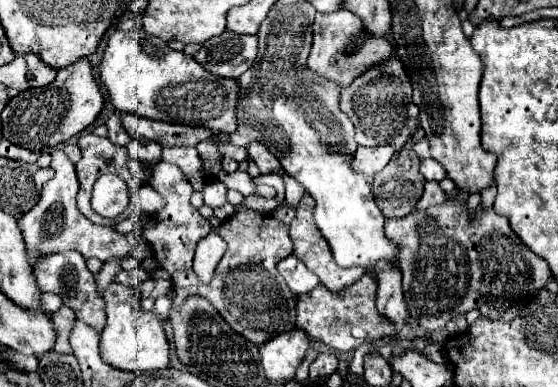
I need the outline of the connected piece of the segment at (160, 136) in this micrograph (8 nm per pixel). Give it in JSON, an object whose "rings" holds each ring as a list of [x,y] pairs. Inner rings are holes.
{"rings":[[[122,114],[124,128],[136,136],[154,140],[162,146],[196,146],[202,140],[212,138],[212,132],[202,126],[184,126],[184,124],[166,124],[160,120],[146,120],[134,114]]]}

